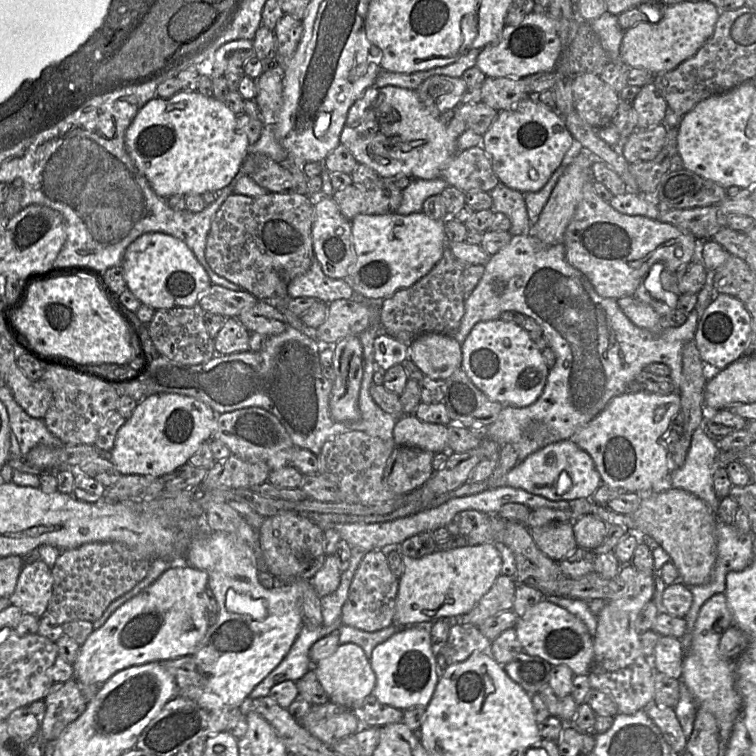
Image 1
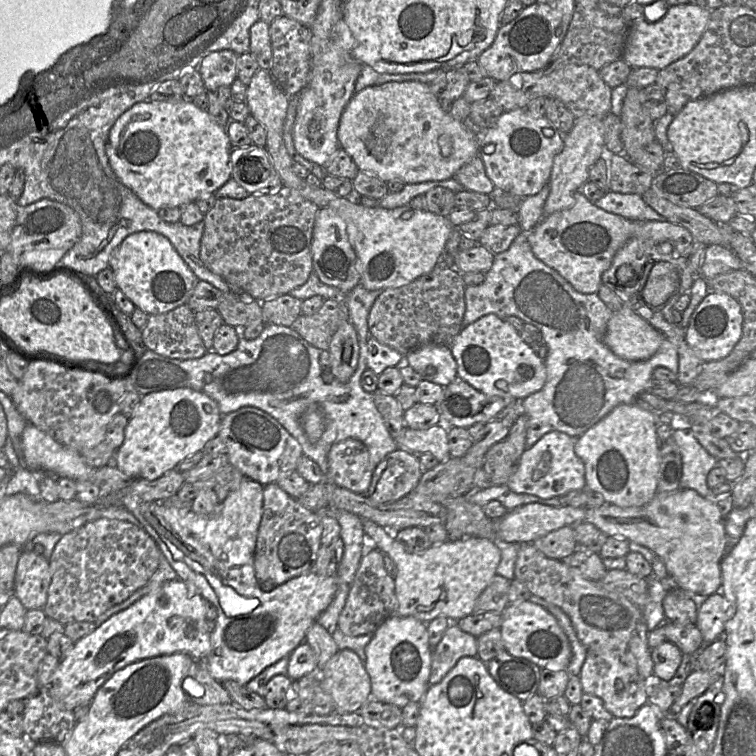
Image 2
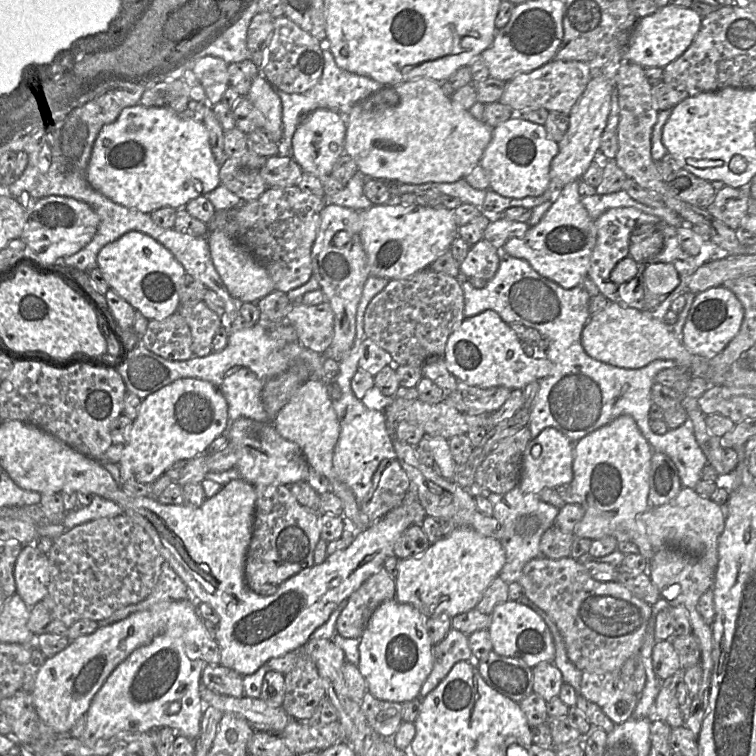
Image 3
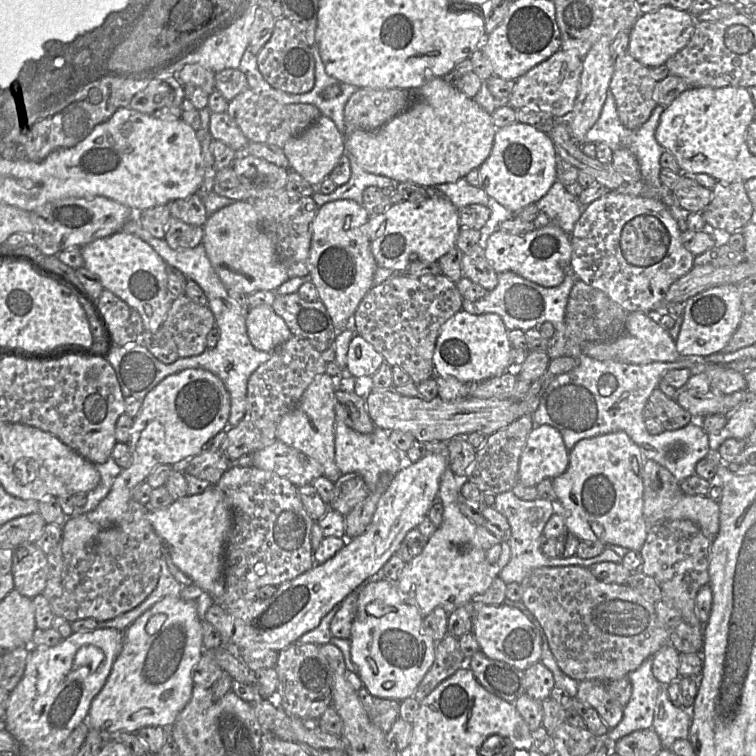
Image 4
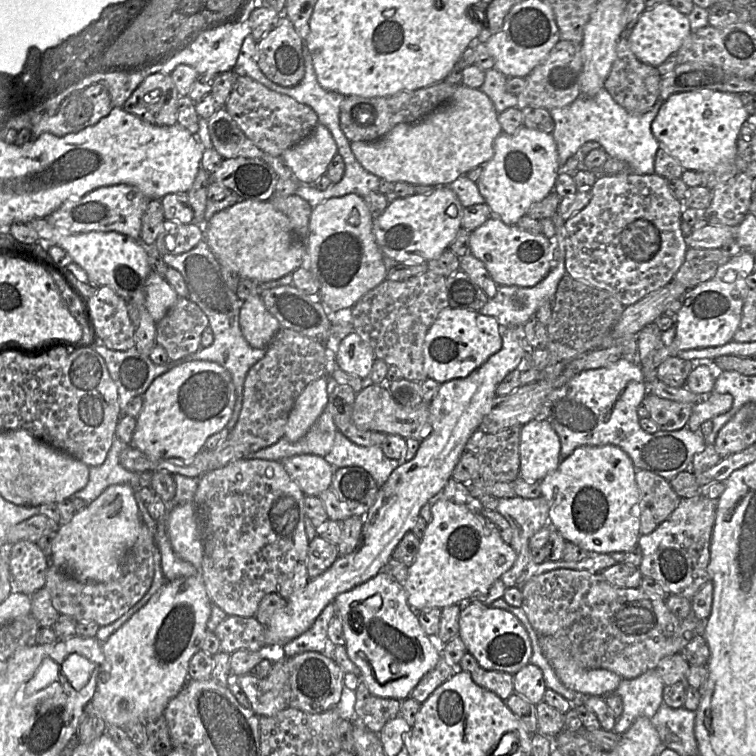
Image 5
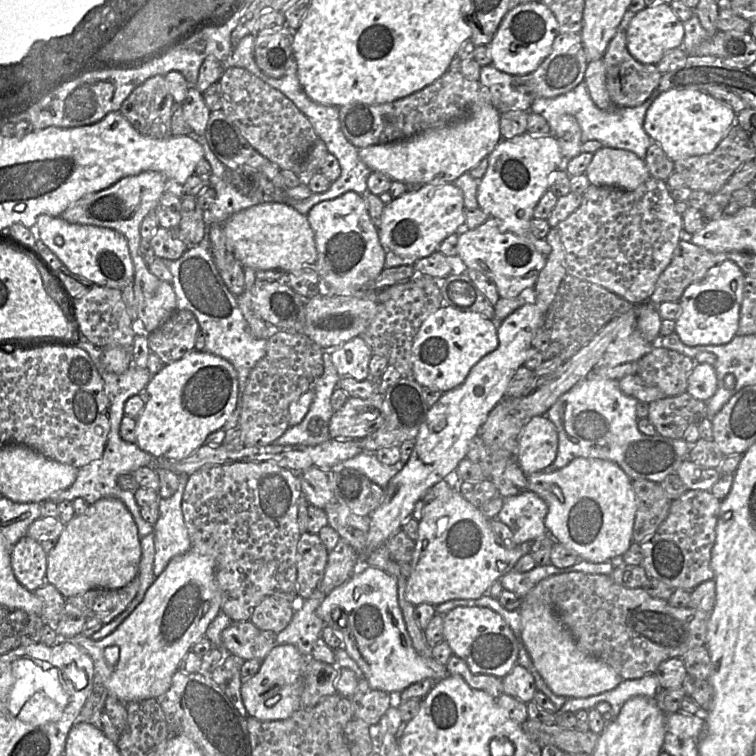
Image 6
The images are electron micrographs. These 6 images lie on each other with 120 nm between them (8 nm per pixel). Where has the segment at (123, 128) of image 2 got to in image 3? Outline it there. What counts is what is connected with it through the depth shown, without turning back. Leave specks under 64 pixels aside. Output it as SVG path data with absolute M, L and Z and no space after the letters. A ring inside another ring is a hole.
M138 104L124 108L116 121L102 128L92 149L87 180L96 191L113 202L150 214L165 207L184 208L189 201L210 193L221 184L219 172L220 167L211 151L209 133L202 122L167 108Z

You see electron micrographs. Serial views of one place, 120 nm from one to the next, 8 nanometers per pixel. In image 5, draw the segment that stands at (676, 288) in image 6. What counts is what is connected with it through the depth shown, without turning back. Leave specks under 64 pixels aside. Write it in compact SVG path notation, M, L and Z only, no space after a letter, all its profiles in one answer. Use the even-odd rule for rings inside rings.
M721 248L694 249L686 251L685 260L672 278L674 283L683 285L687 290L710 280L717 269L726 264L731 256L726 255Z

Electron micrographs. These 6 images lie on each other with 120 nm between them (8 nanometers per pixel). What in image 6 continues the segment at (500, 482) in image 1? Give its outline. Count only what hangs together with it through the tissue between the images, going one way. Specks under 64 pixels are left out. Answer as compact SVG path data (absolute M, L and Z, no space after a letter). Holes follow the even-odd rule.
M545 415L532 417L522 428L518 439L516 462L525 475L547 470L558 450L555 425Z

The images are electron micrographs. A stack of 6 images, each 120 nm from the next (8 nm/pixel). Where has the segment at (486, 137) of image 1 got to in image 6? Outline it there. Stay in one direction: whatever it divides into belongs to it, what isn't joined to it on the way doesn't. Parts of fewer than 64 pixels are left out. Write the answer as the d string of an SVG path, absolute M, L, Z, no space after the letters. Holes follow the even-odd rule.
M524 133L512 139L502 139L488 156L486 173L479 181L477 191L478 206L490 218L498 222L501 232L512 232L522 238L529 240L535 248L547 257L551 253L551 246L545 238L537 238L531 231L530 222L533 218L533 211L540 198L552 184L552 176L557 170L565 170L565 160L561 148L553 136L532 136Z

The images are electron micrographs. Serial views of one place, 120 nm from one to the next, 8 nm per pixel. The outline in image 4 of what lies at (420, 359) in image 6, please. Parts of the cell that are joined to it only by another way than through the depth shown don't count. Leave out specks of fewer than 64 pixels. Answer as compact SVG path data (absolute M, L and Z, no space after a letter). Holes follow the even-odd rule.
M463 309L441 327L436 340L434 375L454 377L463 383L476 383L508 372L512 365L509 330L496 313L471 314Z

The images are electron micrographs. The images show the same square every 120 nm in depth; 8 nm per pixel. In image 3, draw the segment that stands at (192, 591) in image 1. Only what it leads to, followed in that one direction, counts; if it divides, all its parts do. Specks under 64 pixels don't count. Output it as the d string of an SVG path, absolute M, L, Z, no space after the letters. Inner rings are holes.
M195 600L159 602L118 622L98 627L89 635L79 636L65 649L47 658L30 692L40 719L56 732L68 734L77 719L86 714L93 697L112 671L135 649L157 636L181 640L187 656L192 660L200 659L209 665L220 663L219 646L204 627Z

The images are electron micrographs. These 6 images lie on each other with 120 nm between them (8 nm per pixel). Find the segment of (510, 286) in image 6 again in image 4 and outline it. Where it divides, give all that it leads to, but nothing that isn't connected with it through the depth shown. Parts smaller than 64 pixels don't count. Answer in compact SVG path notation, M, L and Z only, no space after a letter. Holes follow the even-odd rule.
M553 223L525 235L497 229L486 240L484 250L487 260L498 274L512 271L543 287L559 286L564 281L565 271L559 263L571 262L572 255L570 236Z

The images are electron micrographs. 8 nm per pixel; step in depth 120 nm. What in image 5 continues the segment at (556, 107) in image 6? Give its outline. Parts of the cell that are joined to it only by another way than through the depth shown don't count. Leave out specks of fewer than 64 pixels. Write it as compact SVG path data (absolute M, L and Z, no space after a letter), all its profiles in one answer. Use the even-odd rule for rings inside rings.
M602 88L593 97L580 95L567 106L548 110L555 123L552 135L557 144L559 168L562 168L583 144L595 141L609 157L626 162L631 172L638 175L654 174L654 160L660 143L651 132L651 123L664 101L659 97L646 113L634 115L617 104L609 92Z

